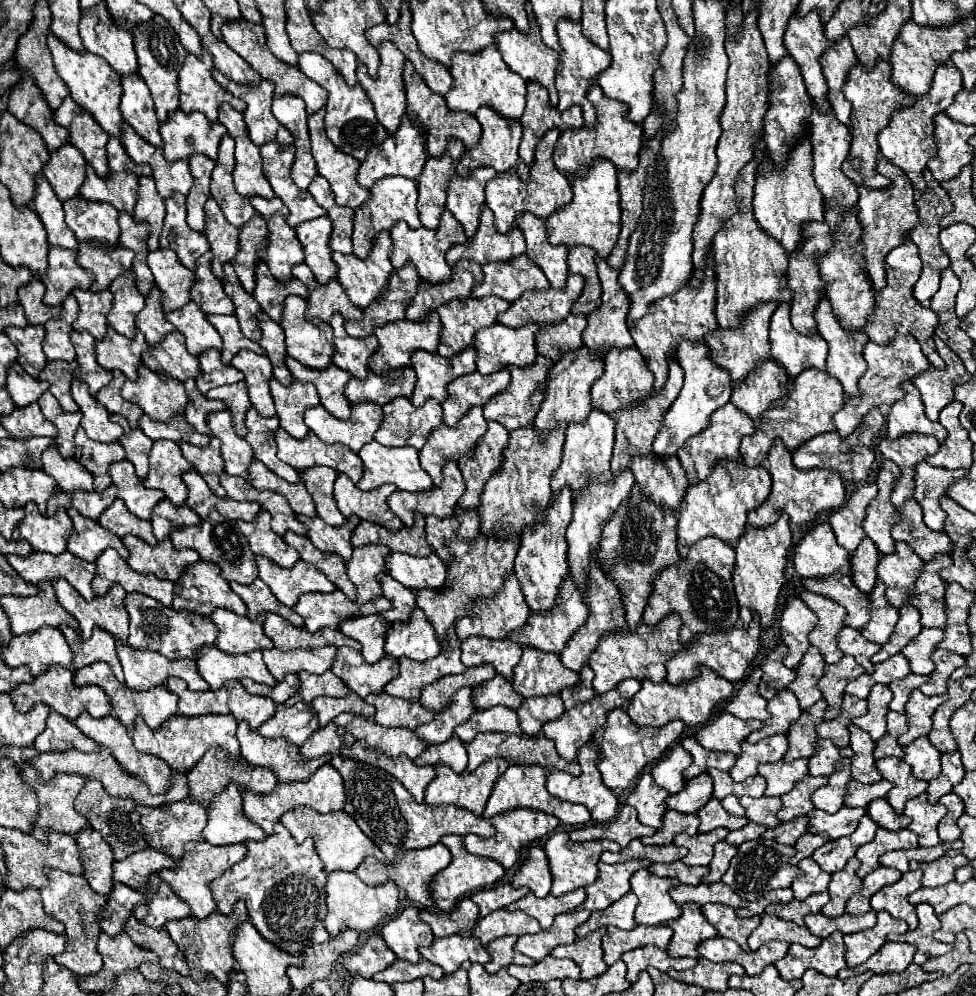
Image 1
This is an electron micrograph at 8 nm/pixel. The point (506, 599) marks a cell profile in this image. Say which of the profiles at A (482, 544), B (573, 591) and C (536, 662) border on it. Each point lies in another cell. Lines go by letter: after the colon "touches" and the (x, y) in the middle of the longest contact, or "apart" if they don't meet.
A: touches (482, 597)
B: touches (522, 626)
C: apart

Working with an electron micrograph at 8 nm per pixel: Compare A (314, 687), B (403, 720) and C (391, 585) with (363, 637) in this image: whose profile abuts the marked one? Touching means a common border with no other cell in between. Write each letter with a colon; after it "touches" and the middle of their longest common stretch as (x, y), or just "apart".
A: apart
B: apart
C: touches (385, 618)

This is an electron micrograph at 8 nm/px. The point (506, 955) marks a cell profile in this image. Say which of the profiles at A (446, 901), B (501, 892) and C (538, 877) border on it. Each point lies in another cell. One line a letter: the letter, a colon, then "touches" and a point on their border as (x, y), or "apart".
A: apart
B: apart
C: apart

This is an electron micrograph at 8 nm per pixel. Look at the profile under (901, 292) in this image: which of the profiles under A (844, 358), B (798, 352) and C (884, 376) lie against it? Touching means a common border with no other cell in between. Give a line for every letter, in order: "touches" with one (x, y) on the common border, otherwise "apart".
A: touches (867, 333)
B: apart
C: touches (880, 344)

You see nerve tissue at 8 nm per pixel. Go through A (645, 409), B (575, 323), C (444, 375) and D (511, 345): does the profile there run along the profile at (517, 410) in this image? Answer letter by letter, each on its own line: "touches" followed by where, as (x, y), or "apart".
A: apart
B: touches (546, 357)
C: apart
D: touches (523, 366)

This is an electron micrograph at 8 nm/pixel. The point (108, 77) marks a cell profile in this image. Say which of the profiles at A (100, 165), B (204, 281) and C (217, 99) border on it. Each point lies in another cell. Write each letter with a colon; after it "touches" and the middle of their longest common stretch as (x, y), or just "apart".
A: touches (89, 114)
B: apart
C: apart

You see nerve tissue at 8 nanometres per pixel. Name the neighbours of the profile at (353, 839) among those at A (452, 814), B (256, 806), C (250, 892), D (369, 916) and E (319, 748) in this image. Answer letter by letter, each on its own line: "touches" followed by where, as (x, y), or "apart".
A: touches (366, 834)
B: touches (311, 808)
C: touches (317, 853)
D: touches (341, 870)
E: apart

